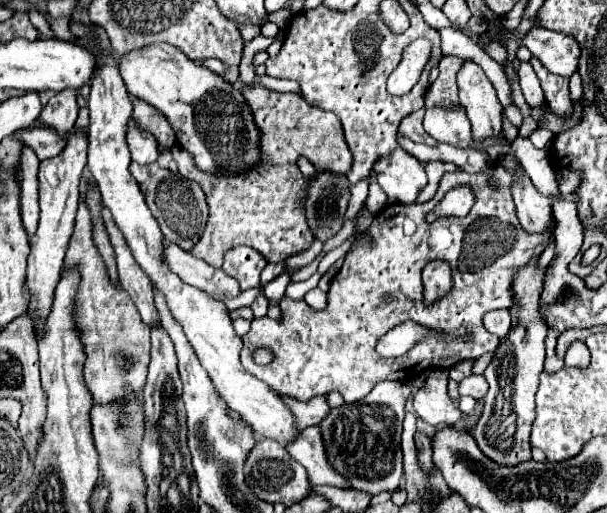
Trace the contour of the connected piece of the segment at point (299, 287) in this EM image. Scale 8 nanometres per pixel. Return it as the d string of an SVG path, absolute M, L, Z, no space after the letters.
M316 272L309 279L300 282L290 282L285 296L294 300L301 300L304 298L305 294L315 288L318 285L319 280L323 275Z

